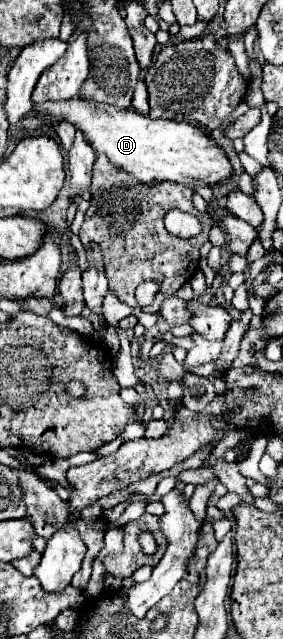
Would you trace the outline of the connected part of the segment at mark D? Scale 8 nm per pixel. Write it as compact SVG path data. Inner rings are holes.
M73 97L67 101L49 101L33 107L39 115L49 115L59 121L69 121L75 125L97 155L105 155L109 163L123 169L141 183L151 181L203 181L205 185L215 185L231 175L231 163L225 153L213 143L213 139L191 123L177 123L171 119L151 119L133 109L119 109L107 103L97 103L83 97Z

